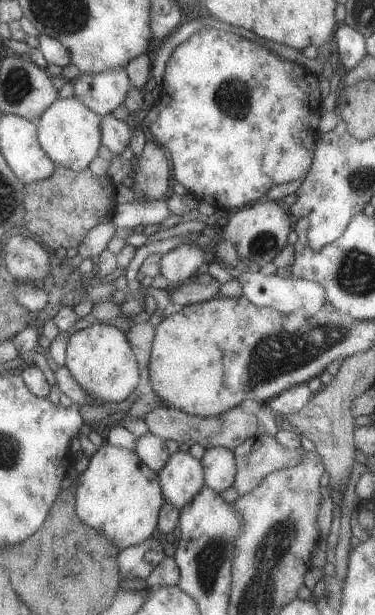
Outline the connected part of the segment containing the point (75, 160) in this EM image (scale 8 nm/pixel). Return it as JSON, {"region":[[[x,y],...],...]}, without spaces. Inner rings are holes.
{"region":[[[76,97],[57,98],[41,114],[36,124],[37,141],[45,155],[55,164],[73,171],[84,170],[101,144],[100,117]]]}

